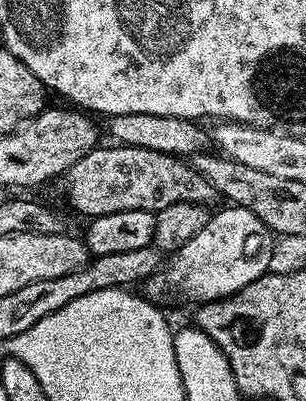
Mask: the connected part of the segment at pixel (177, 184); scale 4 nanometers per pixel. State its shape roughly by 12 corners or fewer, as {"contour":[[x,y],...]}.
{"contour":[[120,144],[65,175],[86,219],[219,195],[175,154]]}

